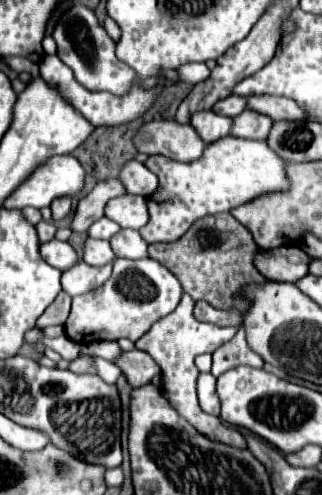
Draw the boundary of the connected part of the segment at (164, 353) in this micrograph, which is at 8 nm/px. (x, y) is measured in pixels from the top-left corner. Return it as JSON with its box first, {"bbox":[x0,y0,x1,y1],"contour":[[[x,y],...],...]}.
{"bbox":[135,296,245,448],"contour":[[[183,296],[183,300],[179,302],[179,306],[175,308],[175,312],[167,314],[163,320],[155,322],[151,326],[151,330],[139,340],[135,342],[135,348],[145,350],[147,354],[151,354],[155,358],[155,362],[161,366],[161,374],[163,374],[163,394],[167,396],[167,400],[171,400],[171,404],[175,404],[177,412],[183,412],[183,416],[187,420],[191,420],[191,424],[195,424],[195,428],[199,428],[199,432],[205,432],[205,436],[211,436],[213,440],[231,444],[231,446],[241,446],[245,448],[245,440],[241,436],[241,432],[237,428],[233,428],[231,424],[225,424],[219,416],[207,414],[201,410],[199,402],[197,402],[197,392],[195,392],[195,382],[197,382],[197,366],[195,366],[195,356],[205,354],[205,352],[215,352],[219,346],[223,346],[225,342],[229,342],[237,332],[237,326],[213,326],[213,324],[205,324],[195,320],[193,316],[193,300],[191,296]]]}

